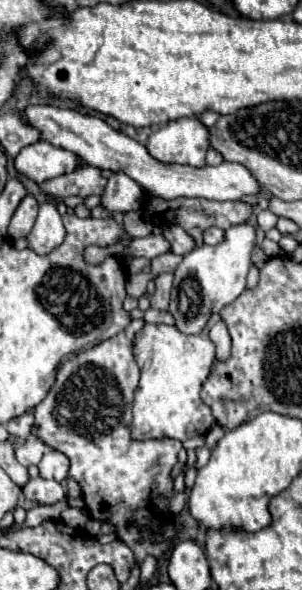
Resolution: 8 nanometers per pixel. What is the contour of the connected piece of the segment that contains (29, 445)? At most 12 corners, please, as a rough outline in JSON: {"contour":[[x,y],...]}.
{"contour":[[30,435],[18,445],[16,459],[24,467],[38,465],[46,445]]}

